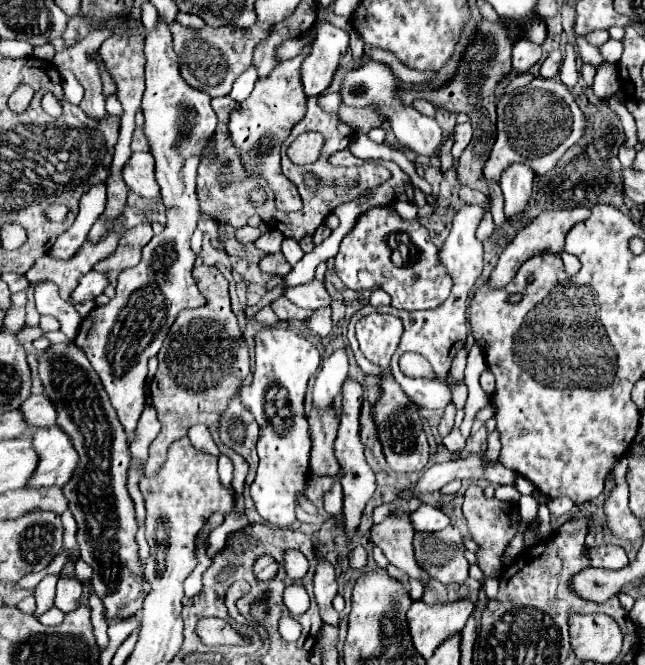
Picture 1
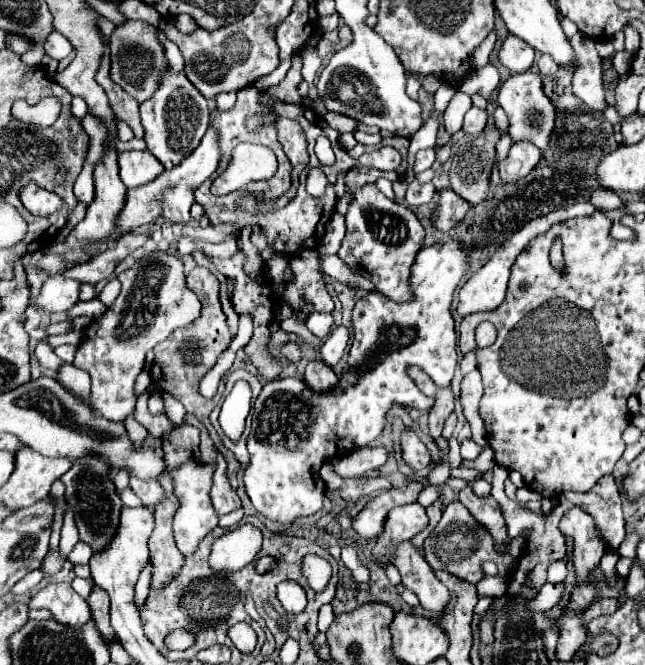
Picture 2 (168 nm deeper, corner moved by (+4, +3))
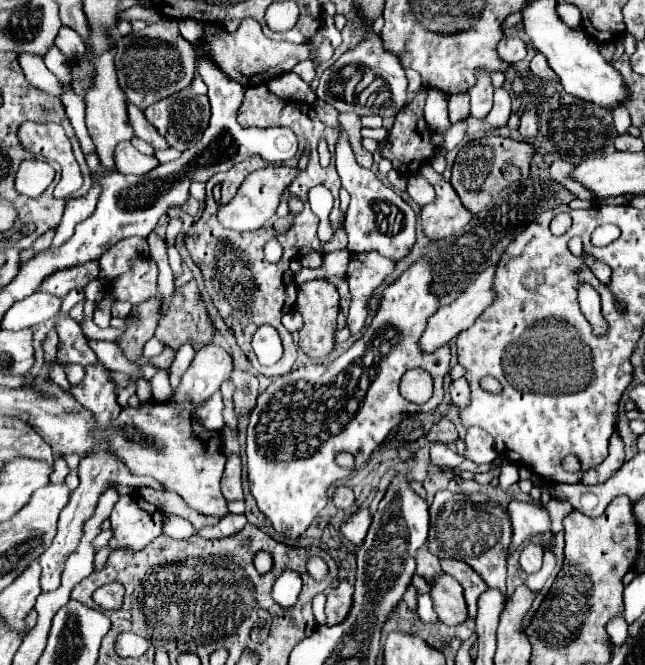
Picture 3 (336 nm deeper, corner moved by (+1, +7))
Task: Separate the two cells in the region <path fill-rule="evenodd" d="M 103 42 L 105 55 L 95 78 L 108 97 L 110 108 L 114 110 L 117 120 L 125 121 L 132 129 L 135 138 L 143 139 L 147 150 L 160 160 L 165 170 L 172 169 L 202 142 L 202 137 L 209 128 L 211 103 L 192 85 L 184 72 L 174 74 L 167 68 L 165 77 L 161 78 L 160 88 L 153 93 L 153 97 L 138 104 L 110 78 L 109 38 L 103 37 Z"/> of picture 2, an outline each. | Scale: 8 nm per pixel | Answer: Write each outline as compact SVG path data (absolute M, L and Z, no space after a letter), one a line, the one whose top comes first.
M103 37L103 42L105 55L98 72L96 72L96 82L99 82L99 85L103 87L109 99L110 108L114 110L114 115L117 117L117 120L125 121L128 127L132 129L135 138L143 139L145 132L143 125L141 125L139 104L110 78L109 38Z
M170 68L165 70L165 77L161 78L160 88L153 93L153 97L139 104L141 125L145 132L143 142L147 144L147 150L160 160L165 170L172 169L200 145L209 128L211 108L209 100L200 94L184 72L174 74Z

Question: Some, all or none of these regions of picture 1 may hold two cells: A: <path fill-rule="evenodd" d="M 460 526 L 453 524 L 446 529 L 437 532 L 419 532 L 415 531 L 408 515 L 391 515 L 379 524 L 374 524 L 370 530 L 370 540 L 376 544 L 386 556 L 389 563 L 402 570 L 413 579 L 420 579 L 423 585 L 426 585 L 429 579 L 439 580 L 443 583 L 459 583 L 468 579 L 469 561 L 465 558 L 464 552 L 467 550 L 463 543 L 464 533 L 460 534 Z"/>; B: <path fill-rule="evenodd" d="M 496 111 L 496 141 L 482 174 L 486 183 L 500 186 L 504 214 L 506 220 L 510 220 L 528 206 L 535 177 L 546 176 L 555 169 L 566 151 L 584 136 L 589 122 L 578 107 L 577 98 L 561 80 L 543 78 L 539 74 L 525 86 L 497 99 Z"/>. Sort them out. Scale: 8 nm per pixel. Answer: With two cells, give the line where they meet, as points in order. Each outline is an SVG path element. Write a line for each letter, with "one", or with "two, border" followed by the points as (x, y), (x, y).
A: two, border (415, 531), (411, 540), (413, 555), (415, 561), (429, 578)
B: two, border (535, 176), (524, 163), (515, 162), (501, 174), (499, 184)

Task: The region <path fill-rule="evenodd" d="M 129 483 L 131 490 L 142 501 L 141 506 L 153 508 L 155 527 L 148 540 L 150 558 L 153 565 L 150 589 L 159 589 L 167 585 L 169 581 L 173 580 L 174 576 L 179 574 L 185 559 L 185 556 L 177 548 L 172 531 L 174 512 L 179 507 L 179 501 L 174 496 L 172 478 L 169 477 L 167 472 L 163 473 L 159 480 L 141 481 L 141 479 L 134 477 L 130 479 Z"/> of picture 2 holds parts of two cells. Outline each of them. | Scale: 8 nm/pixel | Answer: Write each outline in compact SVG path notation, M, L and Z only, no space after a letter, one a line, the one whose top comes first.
M165 472L159 482L166 498L153 507L155 527L148 540L153 565L150 589L159 589L173 580L181 571L185 559L177 548L172 531L174 512L179 507L173 493L172 478Z
M134 477L130 479L129 483L131 490L142 501L141 506L153 508L166 498L164 488L161 488L159 480L141 481Z

